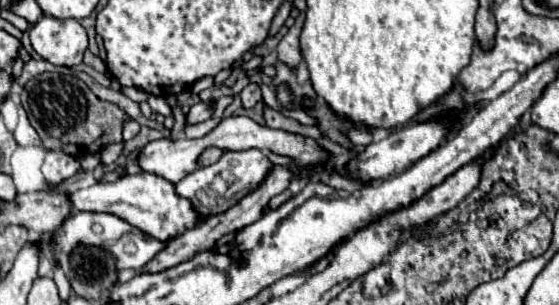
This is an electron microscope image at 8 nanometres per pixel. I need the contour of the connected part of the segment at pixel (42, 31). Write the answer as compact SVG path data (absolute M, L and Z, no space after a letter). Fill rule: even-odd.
M41 16L29 32L35 52L53 66L77 66L87 50L87 32L77 20Z

